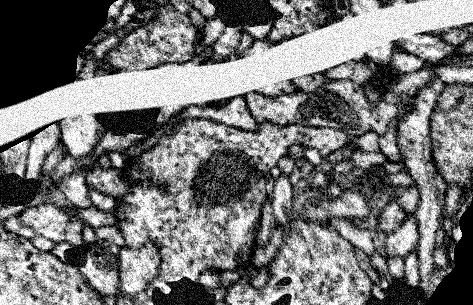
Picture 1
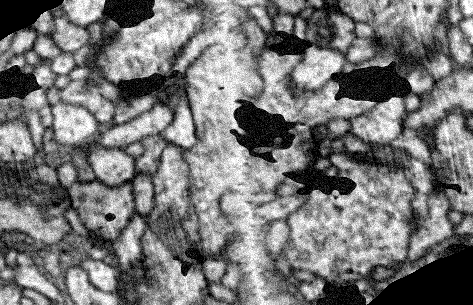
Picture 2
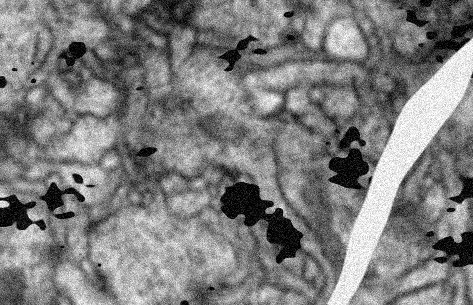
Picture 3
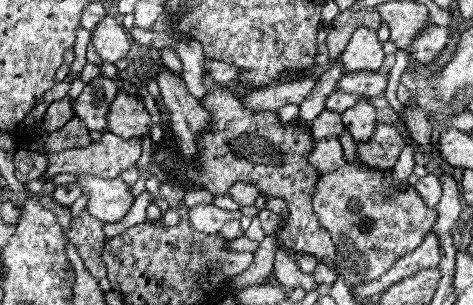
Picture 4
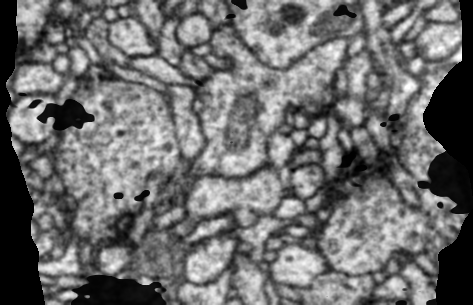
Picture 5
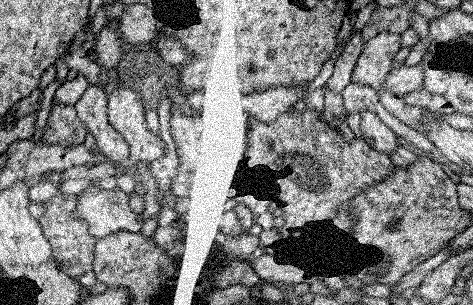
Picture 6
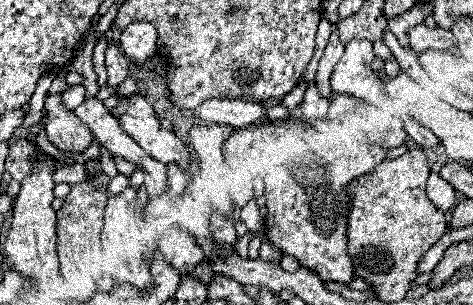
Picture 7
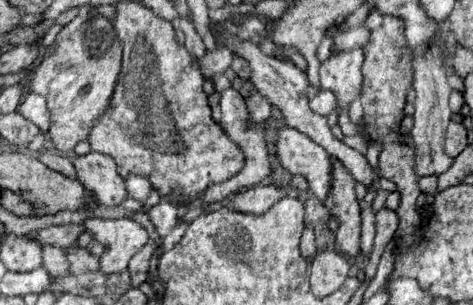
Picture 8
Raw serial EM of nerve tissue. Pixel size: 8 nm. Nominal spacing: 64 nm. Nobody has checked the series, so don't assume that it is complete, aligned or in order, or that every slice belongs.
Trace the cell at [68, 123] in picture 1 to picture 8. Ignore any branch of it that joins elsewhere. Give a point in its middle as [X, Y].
[328, 271]

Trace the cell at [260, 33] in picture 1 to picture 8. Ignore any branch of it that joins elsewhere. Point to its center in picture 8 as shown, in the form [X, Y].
[97, 170]

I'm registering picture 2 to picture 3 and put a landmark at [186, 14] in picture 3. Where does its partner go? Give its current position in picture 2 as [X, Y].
[208, 8]

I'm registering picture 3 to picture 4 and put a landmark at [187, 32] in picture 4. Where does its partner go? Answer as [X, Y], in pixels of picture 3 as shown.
[181, 19]

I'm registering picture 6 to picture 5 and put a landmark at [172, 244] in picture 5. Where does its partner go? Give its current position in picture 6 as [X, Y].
[143, 81]

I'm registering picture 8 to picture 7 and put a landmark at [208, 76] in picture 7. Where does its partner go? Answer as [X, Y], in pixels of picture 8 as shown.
[262, 240]

